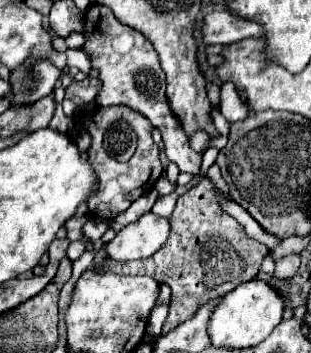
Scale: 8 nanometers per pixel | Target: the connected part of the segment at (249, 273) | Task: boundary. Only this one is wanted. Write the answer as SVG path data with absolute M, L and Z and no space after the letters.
M202 179L196 187L188 189L178 197L170 225L172 231L166 245L162 245L162 249L158 249L154 257L124 263L112 261L104 267L120 275L150 275L158 283L170 285L170 313L162 327L162 335L172 331L182 321L190 319L196 309L206 303L206 299L226 295L240 283L254 279L260 271L262 257L268 251L262 243L246 237L238 221L230 219L230 215L220 209L212 183L208 179Z

